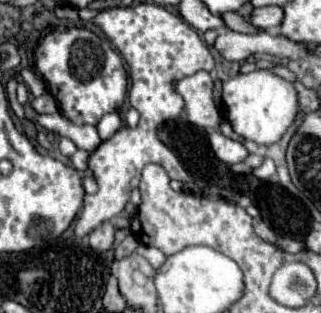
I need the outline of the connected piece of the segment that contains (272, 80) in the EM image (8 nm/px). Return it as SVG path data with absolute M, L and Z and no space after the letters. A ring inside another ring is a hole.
M255 70L249 74L237 74L235 78L223 84L223 104L227 110L227 120L237 134L245 140L253 140L257 144L275 144L287 132L287 128L295 122L299 112L297 90L291 82L273 74L271 70Z

